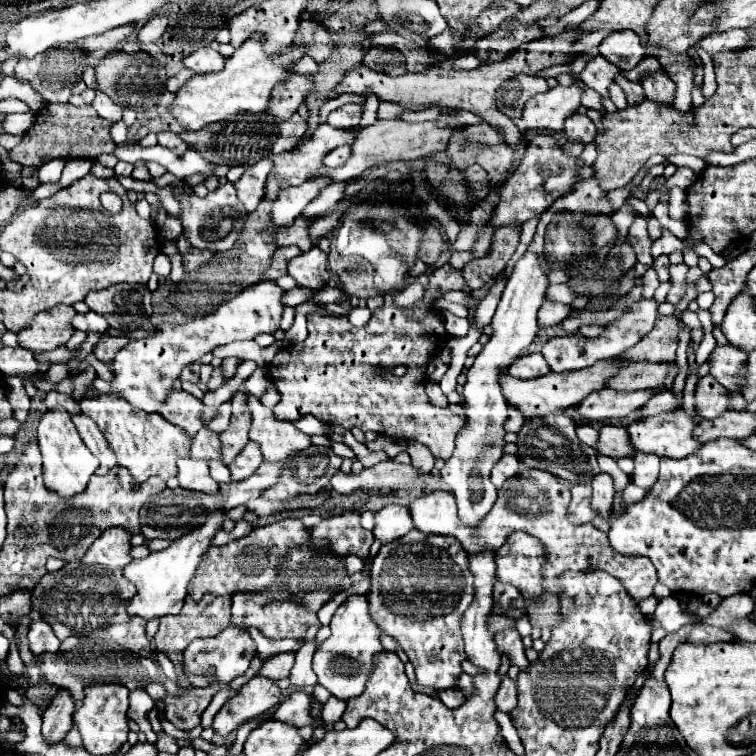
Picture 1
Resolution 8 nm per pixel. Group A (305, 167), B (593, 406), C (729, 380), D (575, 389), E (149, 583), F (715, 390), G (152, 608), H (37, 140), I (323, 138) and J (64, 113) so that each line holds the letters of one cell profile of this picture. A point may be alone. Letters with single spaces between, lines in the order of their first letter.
A I
B
C
D
E G
F
H J

